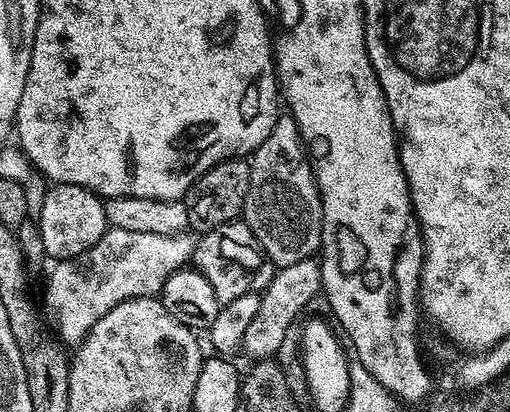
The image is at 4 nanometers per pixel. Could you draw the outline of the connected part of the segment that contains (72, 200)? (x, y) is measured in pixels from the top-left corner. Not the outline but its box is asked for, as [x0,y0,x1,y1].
[35,184,110,262]

